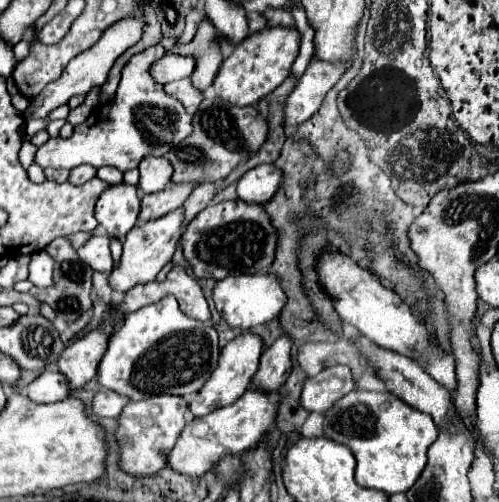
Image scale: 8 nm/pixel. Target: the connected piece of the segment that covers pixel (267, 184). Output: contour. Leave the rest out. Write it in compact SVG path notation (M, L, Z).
M260 164L248 170L236 184L238 198L250 204L262 204L270 200L280 184L282 172L274 164Z

